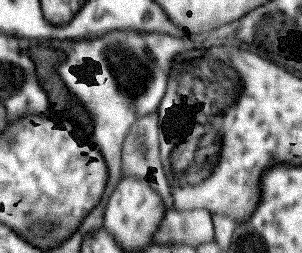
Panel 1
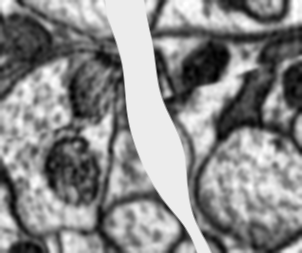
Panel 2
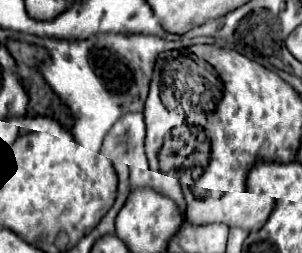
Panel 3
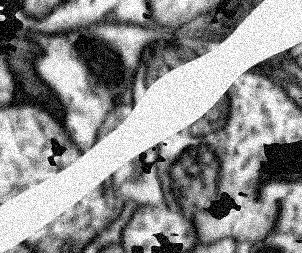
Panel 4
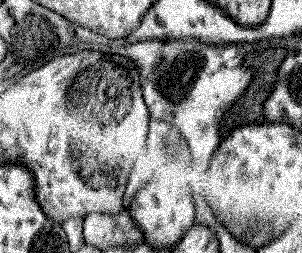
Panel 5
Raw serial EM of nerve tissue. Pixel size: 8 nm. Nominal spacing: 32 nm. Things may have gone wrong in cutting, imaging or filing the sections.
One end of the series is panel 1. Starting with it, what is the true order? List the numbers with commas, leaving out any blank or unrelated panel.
1, 5, 3, 2, 4

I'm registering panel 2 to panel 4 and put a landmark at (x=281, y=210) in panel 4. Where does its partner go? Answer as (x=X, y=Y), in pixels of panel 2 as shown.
(x=10, y=210)

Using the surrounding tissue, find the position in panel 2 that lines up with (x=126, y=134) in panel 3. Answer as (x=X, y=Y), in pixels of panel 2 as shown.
(x=128, y=149)

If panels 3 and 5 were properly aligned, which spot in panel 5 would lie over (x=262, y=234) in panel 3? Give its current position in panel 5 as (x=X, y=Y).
(x=48, y=227)

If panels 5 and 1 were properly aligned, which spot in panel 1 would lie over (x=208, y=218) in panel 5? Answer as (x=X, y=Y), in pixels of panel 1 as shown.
(x=89, y=225)

